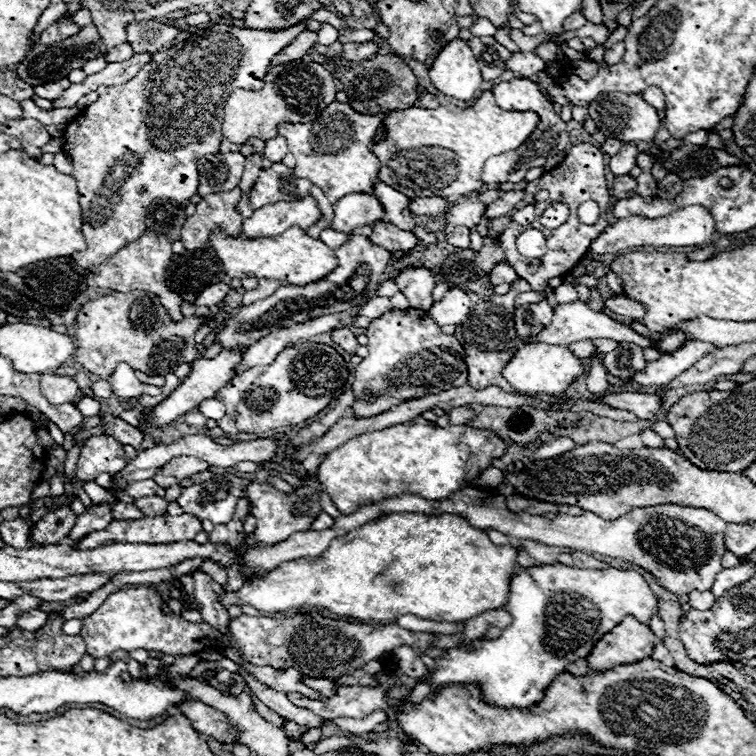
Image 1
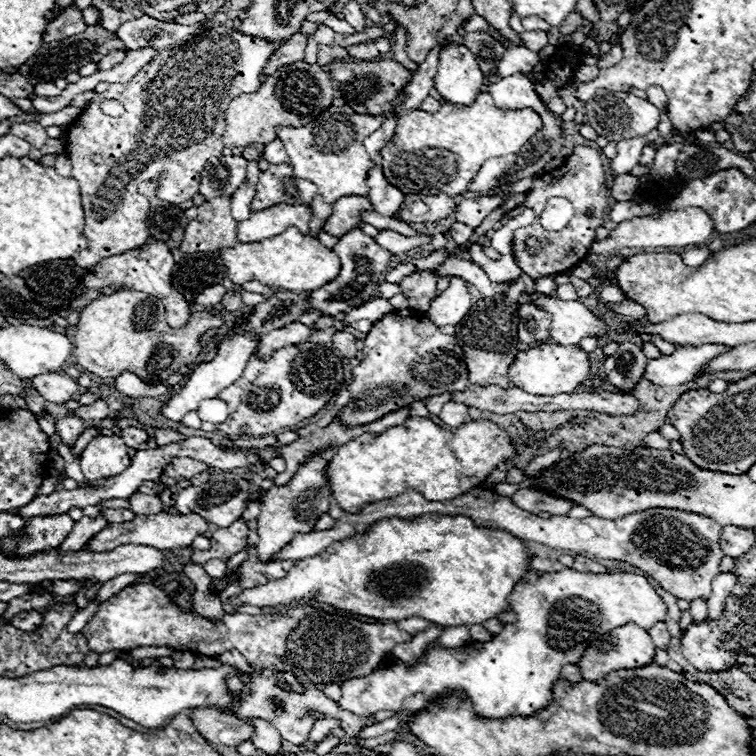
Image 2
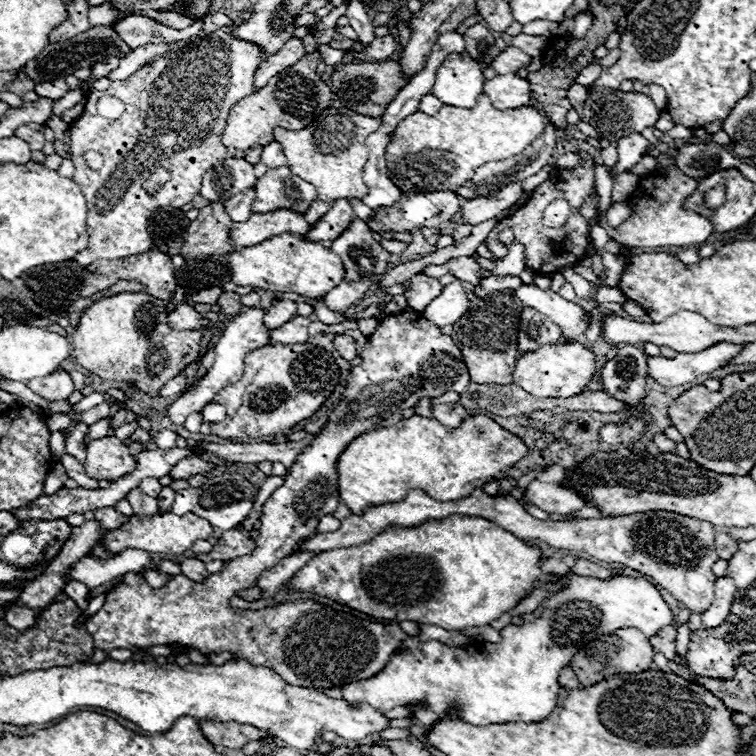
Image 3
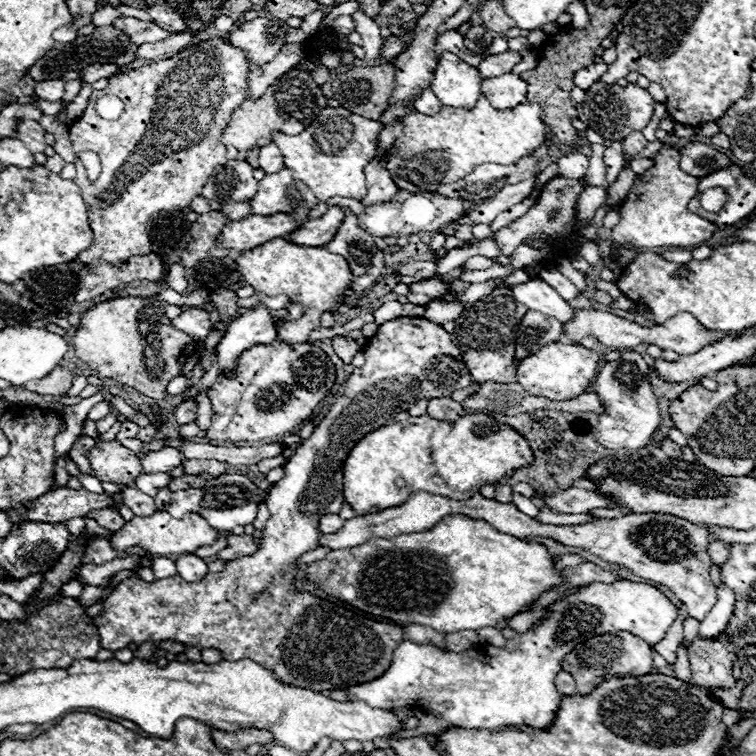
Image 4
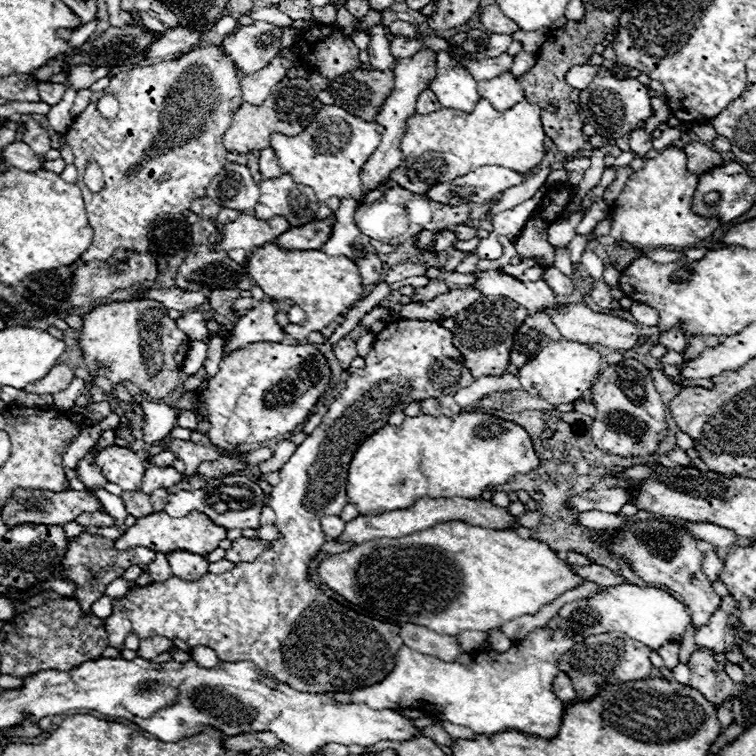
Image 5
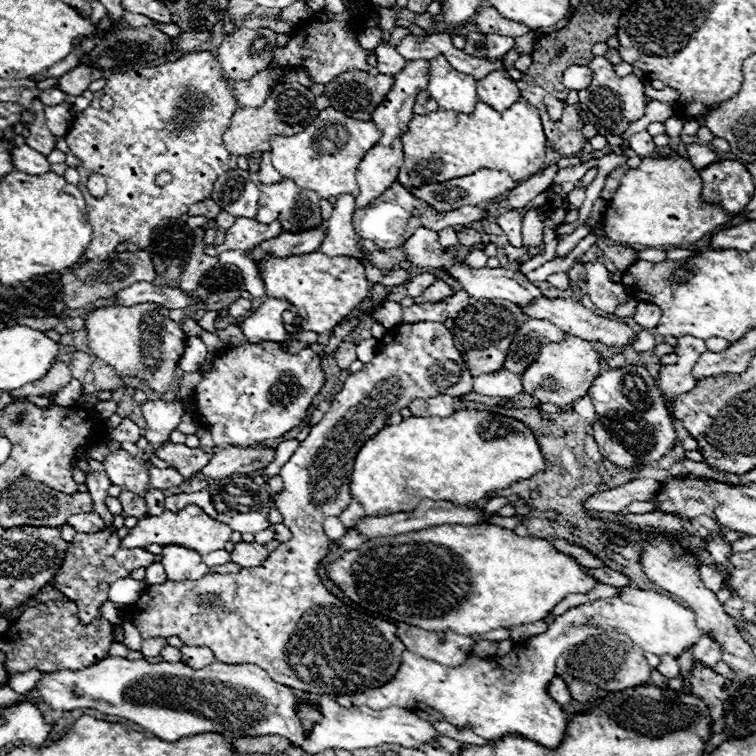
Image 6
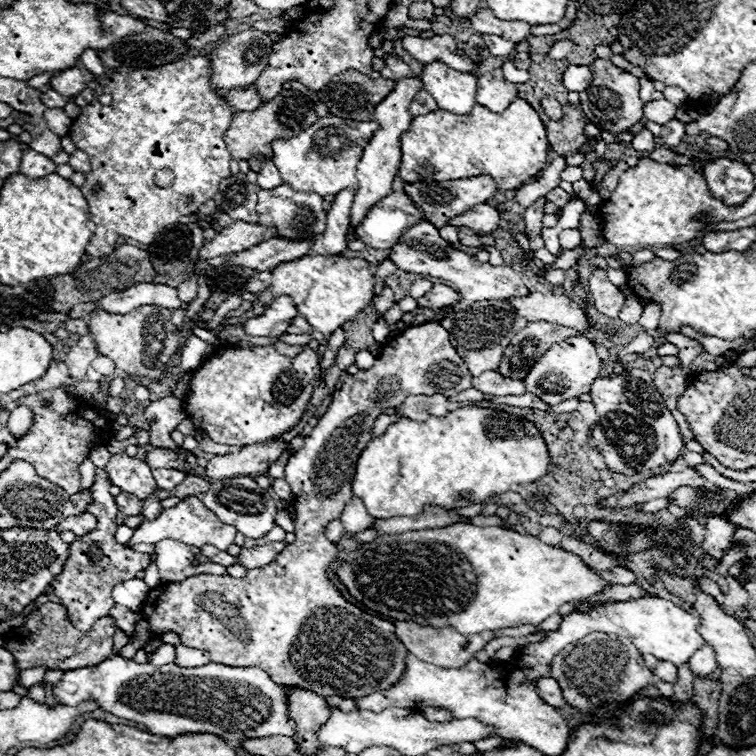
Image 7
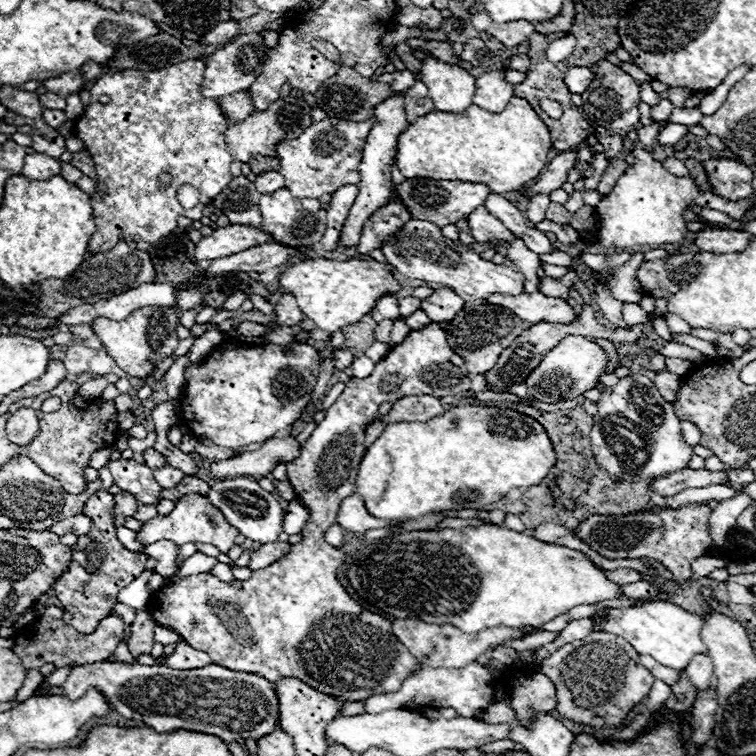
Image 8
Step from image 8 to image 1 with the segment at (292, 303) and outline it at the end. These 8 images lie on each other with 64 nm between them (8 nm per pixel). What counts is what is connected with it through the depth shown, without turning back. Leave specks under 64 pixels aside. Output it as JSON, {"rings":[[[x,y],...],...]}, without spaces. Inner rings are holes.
{"rings":[[[222,350],[222,352],[220,352],[216,358],[212,358],[212,360],[196,360],[196,362],[192,364],[190,376],[186,376],[184,382],[182,382],[166,400],[162,400],[160,404],[156,404],[156,406],[146,414],[150,426],[152,426],[152,428],[166,426],[166,424],[178,420],[182,414],[186,414],[186,412],[190,412],[192,408],[196,408],[202,400],[212,398],[212,396],[218,392],[218,388],[222,388],[224,384],[228,384],[228,380],[230,380],[232,374],[234,374],[234,366],[240,364],[240,360],[242,360],[242,352],[226,352],[226,350]]]}

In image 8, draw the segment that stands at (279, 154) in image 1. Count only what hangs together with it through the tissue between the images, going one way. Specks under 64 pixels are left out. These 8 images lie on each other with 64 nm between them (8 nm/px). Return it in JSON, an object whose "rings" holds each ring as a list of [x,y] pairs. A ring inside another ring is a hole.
{"rings":[[[270,170],[270,172],[258,174],[258,178],[254,180],[254,184],[260,190],[260,194],[272,194],[272,192],[276,192],[276,190],[280,190],[284,186],[284,178],[282,178],[280,172]]]}

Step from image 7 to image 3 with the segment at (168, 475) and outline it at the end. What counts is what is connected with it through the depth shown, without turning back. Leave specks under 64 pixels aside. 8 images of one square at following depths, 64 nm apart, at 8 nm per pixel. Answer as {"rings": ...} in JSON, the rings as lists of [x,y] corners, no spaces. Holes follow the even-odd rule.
{"rings":[[[146,478],[144,482],[140,482],[140,490],[142,490],[144,494],[156,498],[156,496],[160,494],[160,490],[162,490],[162,484],[160,484],[156,478]]]}

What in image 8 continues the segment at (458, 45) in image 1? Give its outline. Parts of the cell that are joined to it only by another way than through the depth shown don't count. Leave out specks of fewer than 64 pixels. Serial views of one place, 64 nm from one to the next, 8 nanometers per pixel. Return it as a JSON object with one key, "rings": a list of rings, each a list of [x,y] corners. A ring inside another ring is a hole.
{"rings":[[[426,58],[422,62],[420,74],[436,110],[462,114],[472,106],[476,78],[470,72],[458,66],[448,66],[434,58]]]}

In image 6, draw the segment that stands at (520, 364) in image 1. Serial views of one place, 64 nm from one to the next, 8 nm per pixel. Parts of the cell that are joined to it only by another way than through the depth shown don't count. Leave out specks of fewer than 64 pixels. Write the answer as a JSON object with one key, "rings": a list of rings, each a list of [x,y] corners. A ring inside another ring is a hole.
{"rings":[[[564,338],[562,342],[554,342],[540,350],[536,362],[528,366],[522,374],[524,392],[532,394],[540,402],[550,402],[556,406],[570,404],[588,394],[594,378],[600,374],[600,354],[580,338]]]}

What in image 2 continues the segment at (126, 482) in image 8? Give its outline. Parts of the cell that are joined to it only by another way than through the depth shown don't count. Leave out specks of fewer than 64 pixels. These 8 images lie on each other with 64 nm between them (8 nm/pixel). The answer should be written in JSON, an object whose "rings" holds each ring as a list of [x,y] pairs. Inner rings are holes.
{"rings":[[[96,436],[80,456],[80,470],[86,480],[112,478],[130,466],[126,444],[118,436]]]}

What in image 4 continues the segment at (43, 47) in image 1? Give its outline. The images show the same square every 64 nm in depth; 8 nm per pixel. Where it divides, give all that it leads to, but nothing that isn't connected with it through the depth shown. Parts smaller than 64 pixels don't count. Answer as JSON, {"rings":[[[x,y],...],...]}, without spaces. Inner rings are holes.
{"rings":[[[100,26],[94,30],[94,34],[90,36],[78,36],[76,40],[68,42],[68,44],[58,44],[52,50],[48,50],[34,66],[28,68],[28,74],[36,80],[36,82],[44,82],[44,80],[56,80],[60,76],[64,76],[70,70],[82,70],[90,64],[104,64],[104,62],[114,62],[118,66],[130,64],[136,56],[138,46],[132,44],[126,34],[122,34],[122,30],[116,30],[114,26]]]}

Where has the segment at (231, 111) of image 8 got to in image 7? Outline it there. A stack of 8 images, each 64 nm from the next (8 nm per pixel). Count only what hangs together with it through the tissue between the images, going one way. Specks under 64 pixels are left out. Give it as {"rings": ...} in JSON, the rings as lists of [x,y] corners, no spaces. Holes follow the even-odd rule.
{"rings":[[[256,84],[254,86],[248,86],[248,88],[228,90],[224,94],[224,98],[228,100],[228,104],[232,106],[234,112],[240,112],[240,110],[256,110],[256,108],[262,106],[262,100],[260,100],[260,94],[256,90]]]}

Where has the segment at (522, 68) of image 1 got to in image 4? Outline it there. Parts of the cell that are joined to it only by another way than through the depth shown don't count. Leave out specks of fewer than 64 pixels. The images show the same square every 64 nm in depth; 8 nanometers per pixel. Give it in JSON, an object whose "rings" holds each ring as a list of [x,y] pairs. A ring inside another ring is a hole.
{"rings":[[[502,52],[502,54],[496,54],[496,56],[488,56],[484,58],[476,68],[480,70],[482,78],[494,78],[494,76],[502,76],[502,74],[508,74],[512,72],[512,68],[522,60],[522,54],[520,52]]]}

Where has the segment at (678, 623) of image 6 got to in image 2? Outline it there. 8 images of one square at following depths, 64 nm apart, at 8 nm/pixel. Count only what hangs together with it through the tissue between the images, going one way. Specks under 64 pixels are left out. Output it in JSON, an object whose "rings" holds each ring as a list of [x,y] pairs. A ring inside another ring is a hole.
{"rings":[[[564,568],[558,572],[536,572],[536,580],[520,580],[516,582],[510,598],[510,610],[516,612],[516,622],[506,624],[502,632],[490,642],[476,642],[470,646],[462,646],[456,650],[432,648],[420,658],[420,662],[410,670],[402,662],[394,662],[390,668],[374,670],[372,674],[356,680],[348,680],[342,684],[342,698],[338,700],[342,710],[348,710],[356,716],[368,716],[378,710],[400,710],[406,696],[424,692],[430,700],[440,698],[446,692],[462,692],[472,702],[480,716],[486,718],[502,718],[502,716],[532,716],[536,710],[544,708],[552,700],[552,684],[560,678],[560,672],[566,664],[576,664],[584,650],[598,640],[602,634],[626,624],[636,622],[650,630],[654,622],[664,620],[666,606],[650,586],[650,582],[640,574],[620,572],[620,574],[592,574],[592,572],[576,572],[572,568]]]}

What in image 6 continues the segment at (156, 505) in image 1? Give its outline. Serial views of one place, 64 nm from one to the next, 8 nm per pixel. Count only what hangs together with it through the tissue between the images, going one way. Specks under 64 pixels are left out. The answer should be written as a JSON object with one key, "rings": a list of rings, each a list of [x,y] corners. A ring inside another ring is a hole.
{"rings":[[[122,492],[122,494],[118,496],[118,500],[120,500],[126,516],[144,518],[144,516],[148,514],[148,506],[146,506],[144,496],[138,496],[138,494],[132,494],[132,492]]]}

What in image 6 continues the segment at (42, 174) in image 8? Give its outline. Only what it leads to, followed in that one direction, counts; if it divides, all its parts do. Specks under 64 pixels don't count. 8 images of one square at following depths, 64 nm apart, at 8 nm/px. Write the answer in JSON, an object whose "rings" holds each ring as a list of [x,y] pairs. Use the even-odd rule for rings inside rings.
{"rings":[[[20,144],[20,146],[12,148],[12,162],[14,162],[16,170],[32,174],[32,176],[34,174],[44,174],[44,172],[50,170],[50,162],[46,160],[46,156],[36,154],[36,150],[32,150],[26,144]]]}

